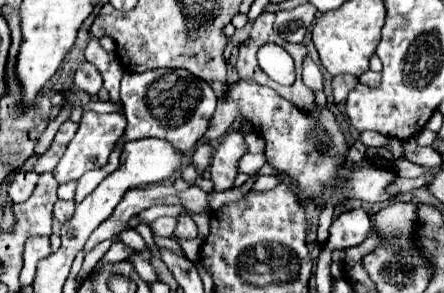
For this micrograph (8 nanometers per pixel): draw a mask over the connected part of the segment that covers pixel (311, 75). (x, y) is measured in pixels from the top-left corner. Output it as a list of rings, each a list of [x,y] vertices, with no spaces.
[[[305,58],[305,62],[303,62],[303,84],[307,88],[311,88],[313,92],[323,90],[323,74],[321,74],[321,68],[311,58]]]

